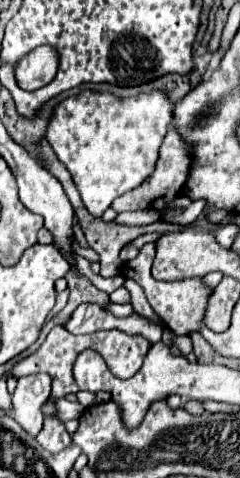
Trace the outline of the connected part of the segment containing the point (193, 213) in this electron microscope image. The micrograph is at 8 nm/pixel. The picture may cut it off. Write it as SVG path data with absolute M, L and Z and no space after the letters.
M196 200L182 213L177 213L169 217L163 217L162 221L180 225L191 224L201 214L205 205L205 200Z

